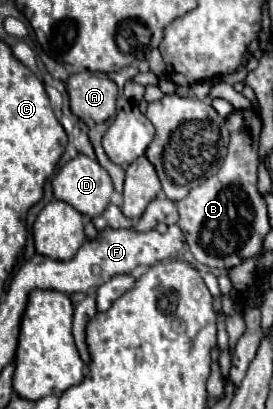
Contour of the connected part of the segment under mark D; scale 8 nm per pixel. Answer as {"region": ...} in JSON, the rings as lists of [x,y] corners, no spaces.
{"region":[[[78,155],[76,159],[70,159],[56,173],[56,177],[52,179],[52,191],[54,191],[54,197],[58,201],[64,201],[64,203],[72,205],[76,211],[80,211],[88,219],[96,219],[108,207],[114,187],[112,187],[112,181],[110,181],[108,173],[98,165],[98,161],[92,161],[86,155]]]}

